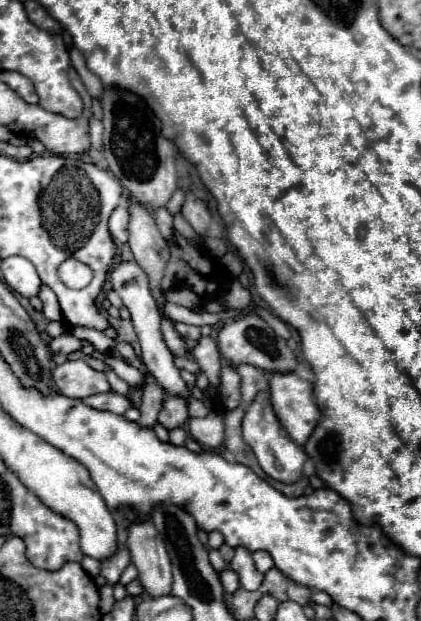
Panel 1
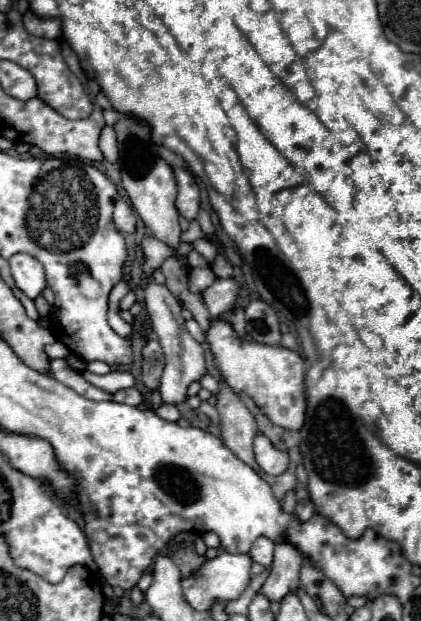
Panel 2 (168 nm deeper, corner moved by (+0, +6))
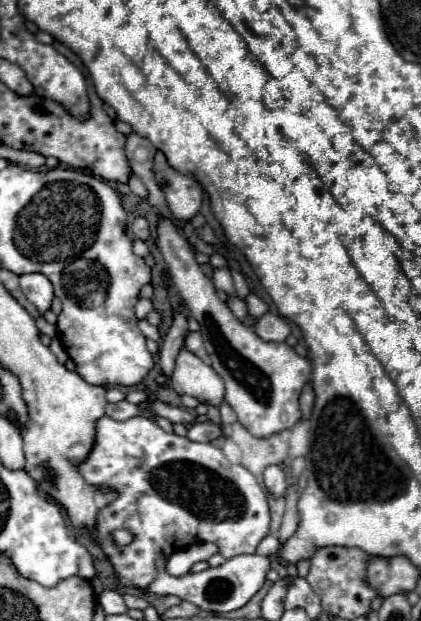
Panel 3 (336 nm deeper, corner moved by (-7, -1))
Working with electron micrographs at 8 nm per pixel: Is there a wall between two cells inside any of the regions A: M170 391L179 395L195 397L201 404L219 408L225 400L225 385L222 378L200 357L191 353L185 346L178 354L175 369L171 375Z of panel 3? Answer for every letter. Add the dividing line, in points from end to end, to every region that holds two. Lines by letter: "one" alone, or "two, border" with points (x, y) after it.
A: one

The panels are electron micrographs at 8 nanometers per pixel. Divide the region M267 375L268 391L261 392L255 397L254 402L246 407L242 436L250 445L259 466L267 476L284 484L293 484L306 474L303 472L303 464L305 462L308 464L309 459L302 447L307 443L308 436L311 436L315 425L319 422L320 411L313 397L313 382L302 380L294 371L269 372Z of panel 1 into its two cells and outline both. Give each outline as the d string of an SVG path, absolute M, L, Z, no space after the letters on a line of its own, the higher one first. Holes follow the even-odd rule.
M294 371L269 372L267 375L272 411L275 412L275 417L279 420L280 427L291 438L291 441L303 447L320 418L320 411L313 397L313 382L302 380Z
M269 391L261 392L255 397L254 402L246 407L242 423L242 436L250 445L263 472L270 476L272 480L284 484L293 484L293 482L297 482L305 476L306 472L303 472L303 464L305 462L308 464L308 456L304 449L293 443L280 427L280 422L276 419L275 412L272 411Z

